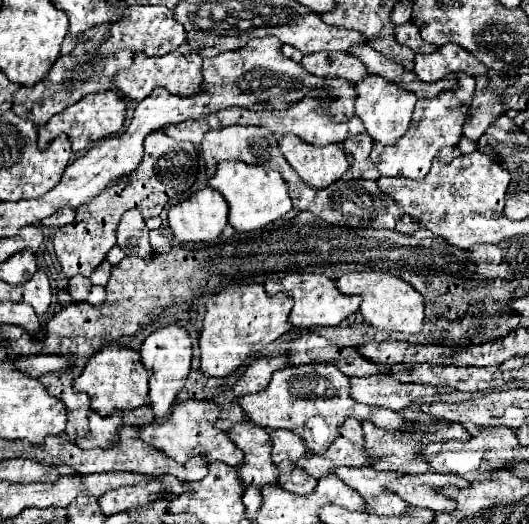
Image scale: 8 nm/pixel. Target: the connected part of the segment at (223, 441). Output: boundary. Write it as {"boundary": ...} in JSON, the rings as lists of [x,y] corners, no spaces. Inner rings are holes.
{"boundary":[[[186,400],[186,402],[180,402],[166,420],[140,426],[140,436],[150,446],[166,452],[178,464],[186,464],[194,456],[204,456],[206,462],[224,462],[228,466],[238,468],[244,460],[244,454],[240,452],[240,448],[236,448],[236,444],[230,442],[230,436],[226,432],[216,430],[214,424],[216,424],[218,412],[220,410],[212,400]]]}

